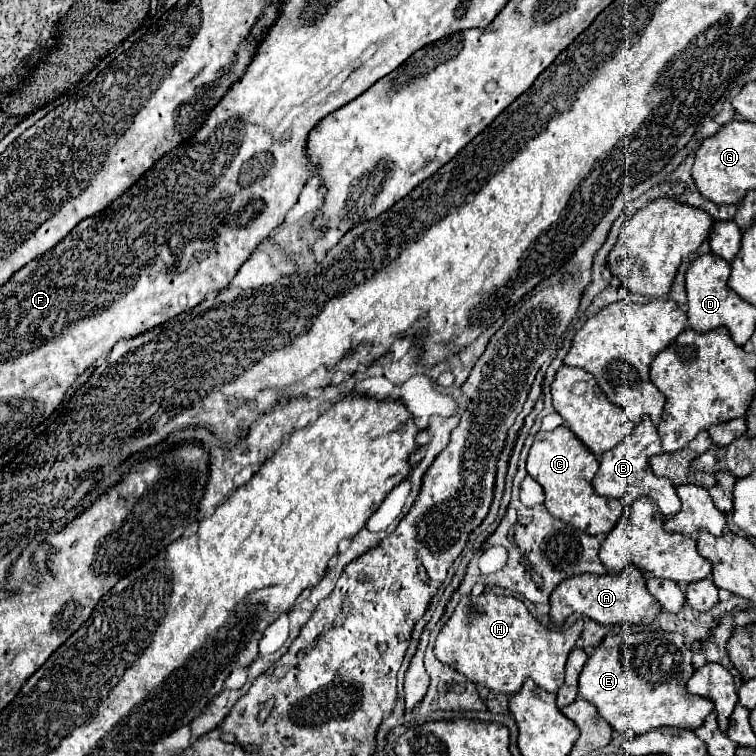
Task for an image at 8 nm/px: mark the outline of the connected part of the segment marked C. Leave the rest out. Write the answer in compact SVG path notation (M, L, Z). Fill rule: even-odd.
M560 425L554 431L540 431L534 437L534 445L530 447L526 461L528 475L532 475L546 493L546 509L556 519L574 525L576 529L588 535L606 535L614 529L618 519L624 513L624 505L618 499L600 497L592 489L592 477L596 475L598 461L596 455L590 453L582 441L566 427Z

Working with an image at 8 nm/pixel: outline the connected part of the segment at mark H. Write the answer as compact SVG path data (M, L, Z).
M482 593L478 597L468 595L460 599L454 615L448 619L448 623L442 627L442 631L436 637L434 653L442 663L454 667L458 673L468 677L472 683L484 685L486 689L496 691L496 693L516 695L522 689L526 679L534 679L540 689L548 693L556 693L556 689L562 687L564 683L564 665L580 633L582 633L582 619L578 619L576 623L572 623L570 627L562 631L552 631L544 627L542 623L538 623L520 599L502 597L494 593Z

